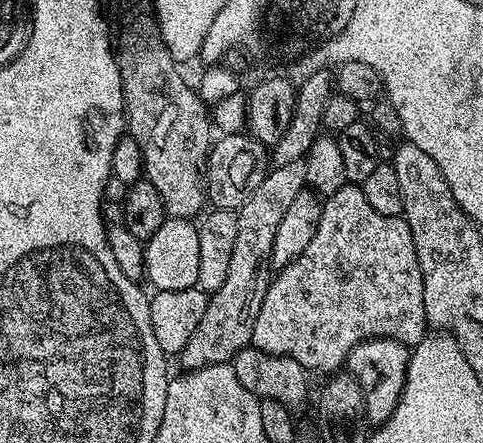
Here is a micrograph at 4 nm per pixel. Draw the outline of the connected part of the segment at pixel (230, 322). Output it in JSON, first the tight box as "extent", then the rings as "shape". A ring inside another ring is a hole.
{"extent":[178,161,306,371],"shape":[[[303,161],[286,163],[269,168],[268,174],[254,187],[244,204],[236,213],[238,219],[238,236],[234,242],[234,252],[230,258],[230,268],[222,287],[208,298],[206,315],[202,315],[190,343],[182,347],[178,354],[180,369],[191,371],[207,365],[222,365],[231,362],[238,351],[252,345],[254,323],[258,311],[262,311],[262,299],[266,299],[270,280],[270,262],[274,247],[274,231],[282,223],[282,215],[290,208],[290,202],[306,189],[306,167]]]}

